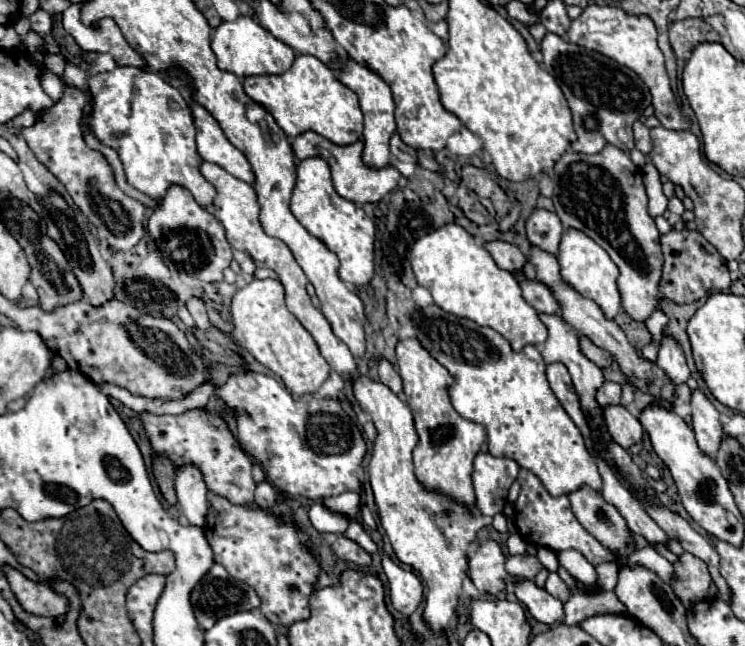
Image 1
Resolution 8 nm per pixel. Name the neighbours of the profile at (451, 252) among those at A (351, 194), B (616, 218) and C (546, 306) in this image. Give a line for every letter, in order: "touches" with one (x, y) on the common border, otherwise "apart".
A: apart
B: apart
C: touches (523, 296)

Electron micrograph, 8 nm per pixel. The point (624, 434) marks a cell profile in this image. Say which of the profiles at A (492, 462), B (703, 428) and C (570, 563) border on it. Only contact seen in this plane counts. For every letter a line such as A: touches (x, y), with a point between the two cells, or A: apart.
A: apart
B: apart
C: apart

